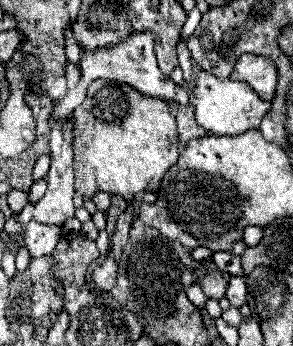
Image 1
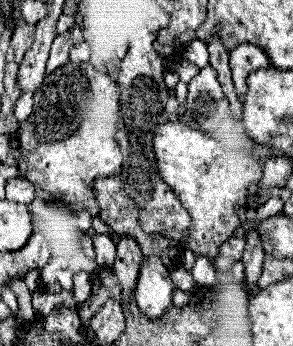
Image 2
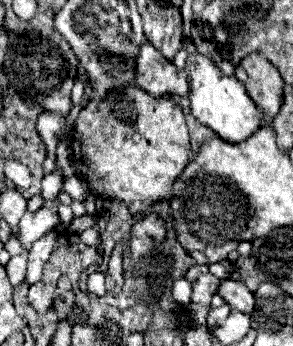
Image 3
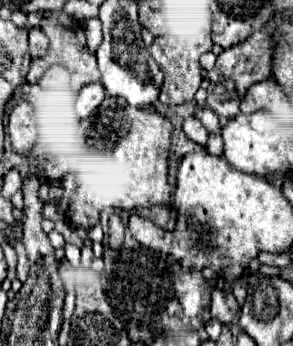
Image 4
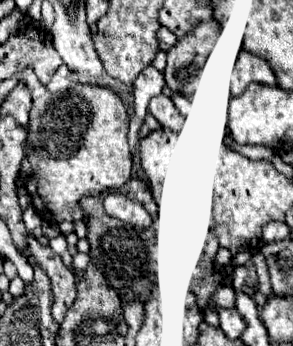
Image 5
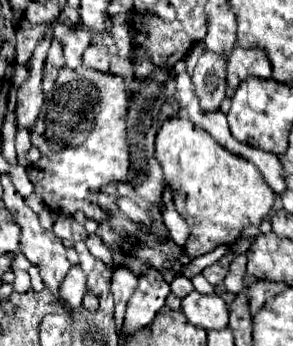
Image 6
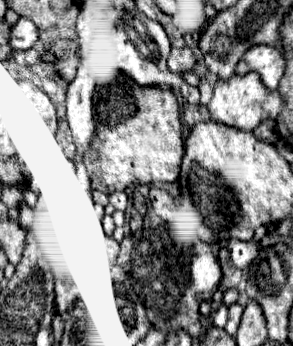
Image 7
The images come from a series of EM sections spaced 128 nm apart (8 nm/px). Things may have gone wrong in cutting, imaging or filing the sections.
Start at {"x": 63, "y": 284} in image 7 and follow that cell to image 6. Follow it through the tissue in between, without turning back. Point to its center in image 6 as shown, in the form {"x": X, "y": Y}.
{"x": 93, "y": 337}

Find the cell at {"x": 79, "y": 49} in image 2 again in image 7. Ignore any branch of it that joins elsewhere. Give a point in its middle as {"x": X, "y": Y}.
{"x": 56, "y": 16}

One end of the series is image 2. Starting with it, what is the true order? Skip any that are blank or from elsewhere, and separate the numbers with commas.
2, 6, 5, 4, 7, 1, 3

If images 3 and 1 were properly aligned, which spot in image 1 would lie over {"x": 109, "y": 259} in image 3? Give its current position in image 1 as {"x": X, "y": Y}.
{"x": 113, "y": 257}

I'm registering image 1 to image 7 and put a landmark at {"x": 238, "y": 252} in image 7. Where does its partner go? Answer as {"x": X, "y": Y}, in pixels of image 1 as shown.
{"x": 226, "y": 254}

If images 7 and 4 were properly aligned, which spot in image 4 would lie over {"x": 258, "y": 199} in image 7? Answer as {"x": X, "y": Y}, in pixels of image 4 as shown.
{"x": 253, "y": 237}

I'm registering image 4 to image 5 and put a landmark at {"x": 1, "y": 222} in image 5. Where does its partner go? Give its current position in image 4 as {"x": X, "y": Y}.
{"x": 20, "y": 223}

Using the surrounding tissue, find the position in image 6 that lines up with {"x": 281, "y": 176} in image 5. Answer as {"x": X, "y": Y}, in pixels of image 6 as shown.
{"x": 264, "y": 176}

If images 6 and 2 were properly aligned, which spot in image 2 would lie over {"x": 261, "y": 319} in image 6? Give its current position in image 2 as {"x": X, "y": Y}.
{"x": 268, "y": 307}

